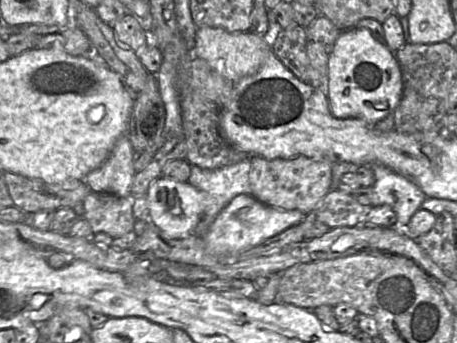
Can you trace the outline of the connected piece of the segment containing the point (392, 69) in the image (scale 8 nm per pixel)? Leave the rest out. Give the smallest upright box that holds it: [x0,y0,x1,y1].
[326,27,402,125]

